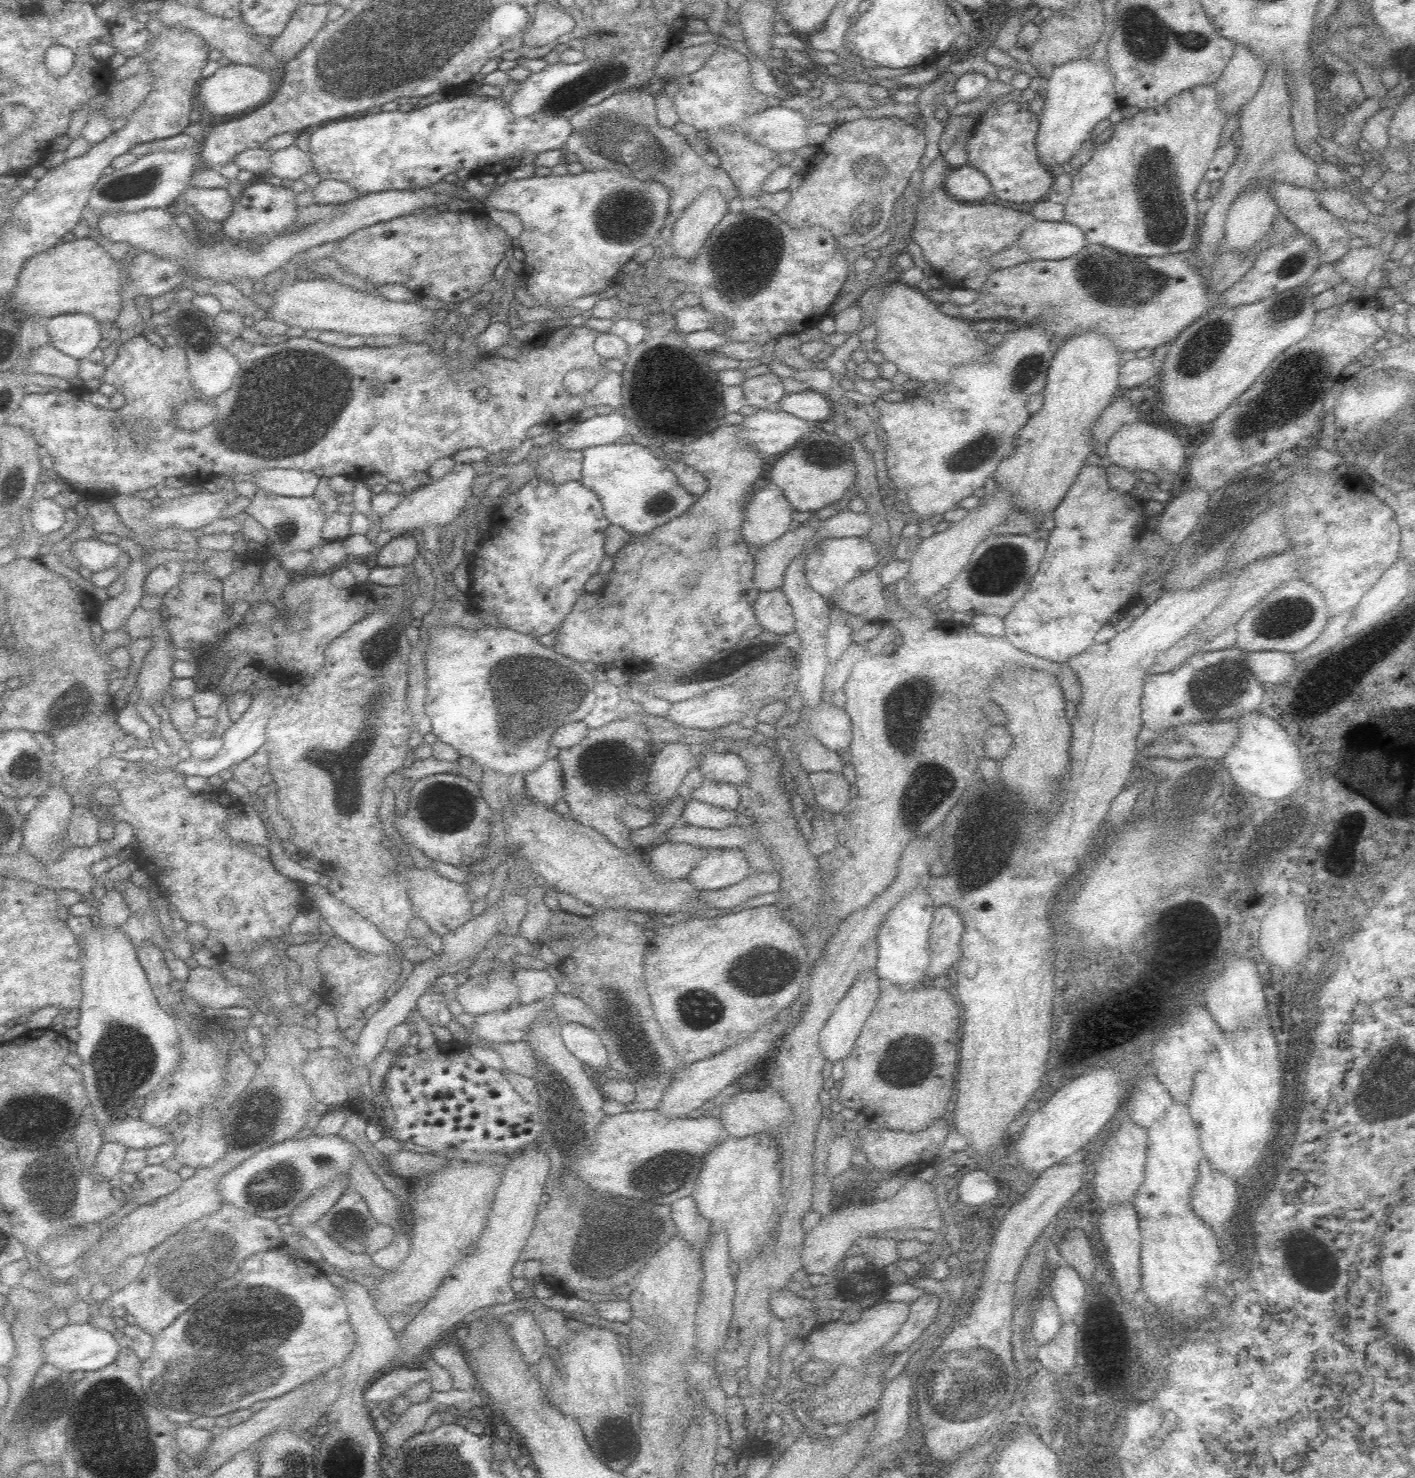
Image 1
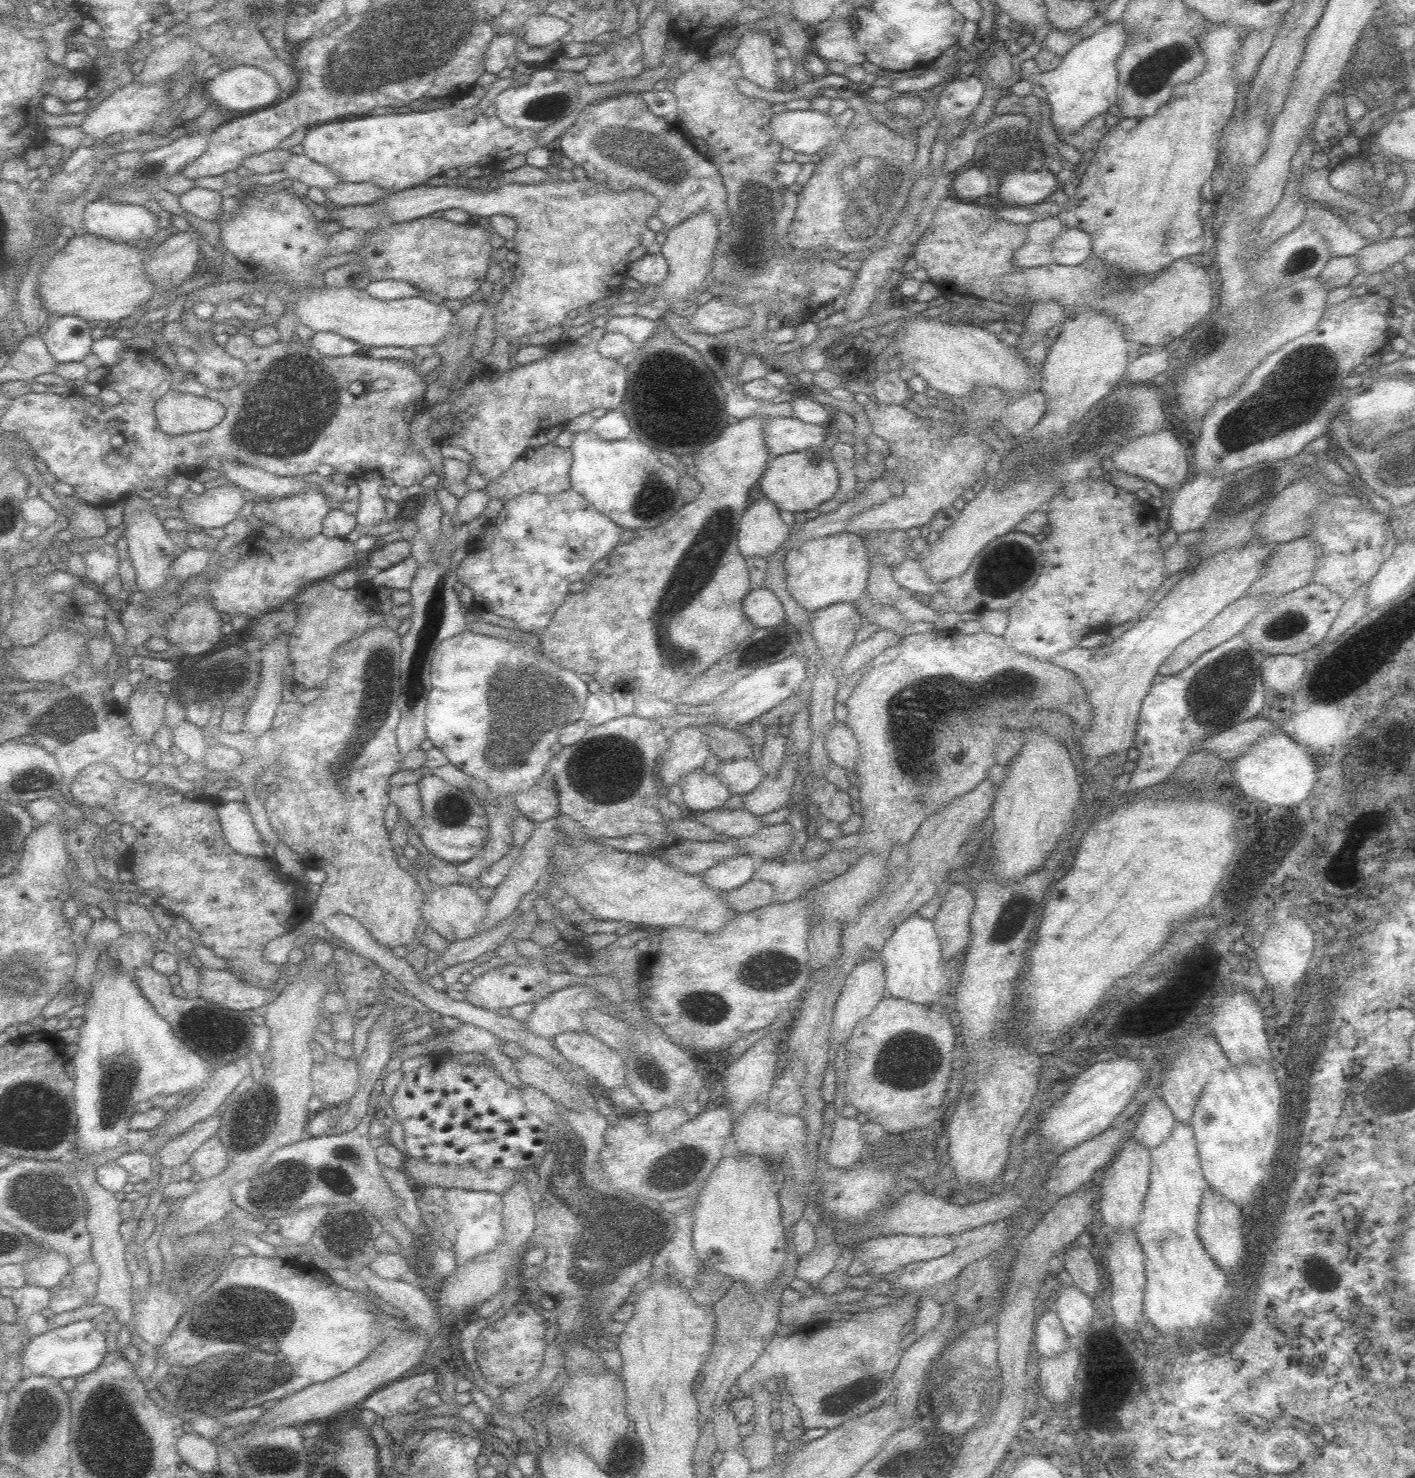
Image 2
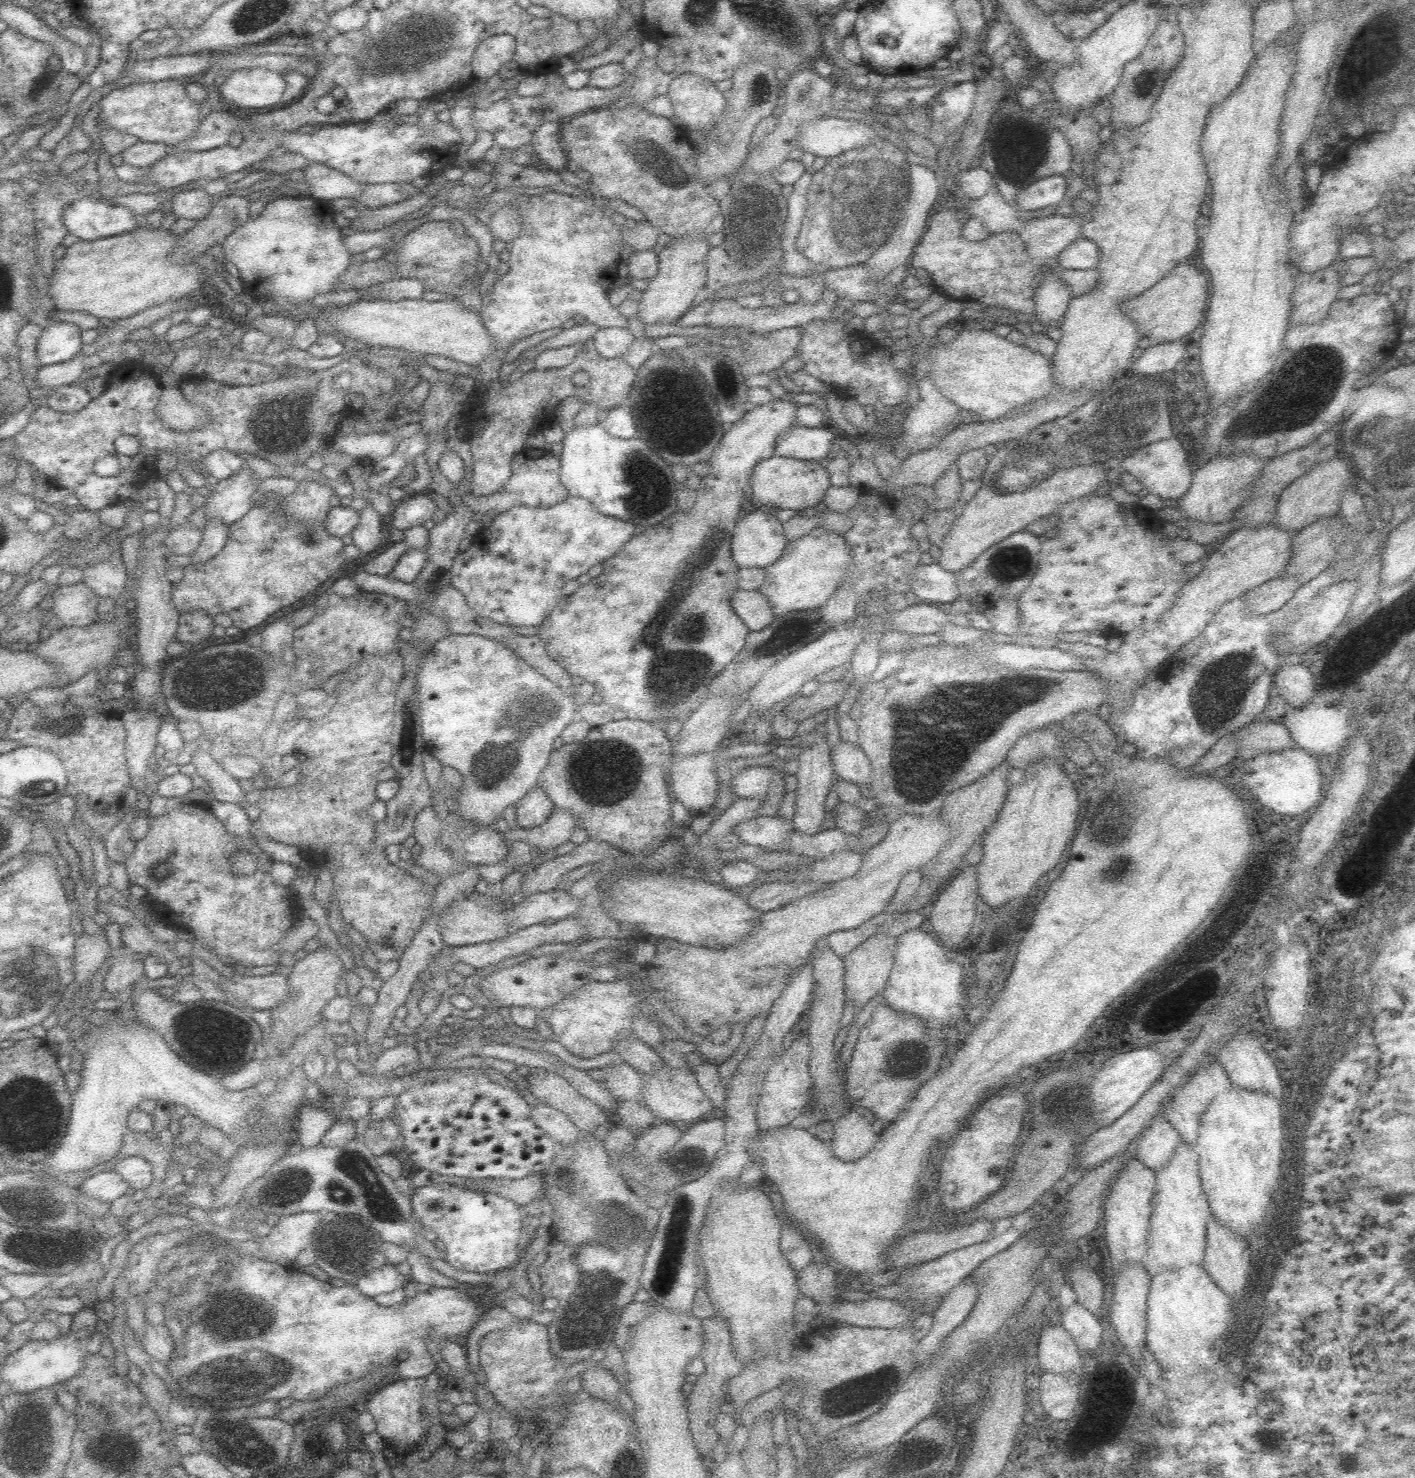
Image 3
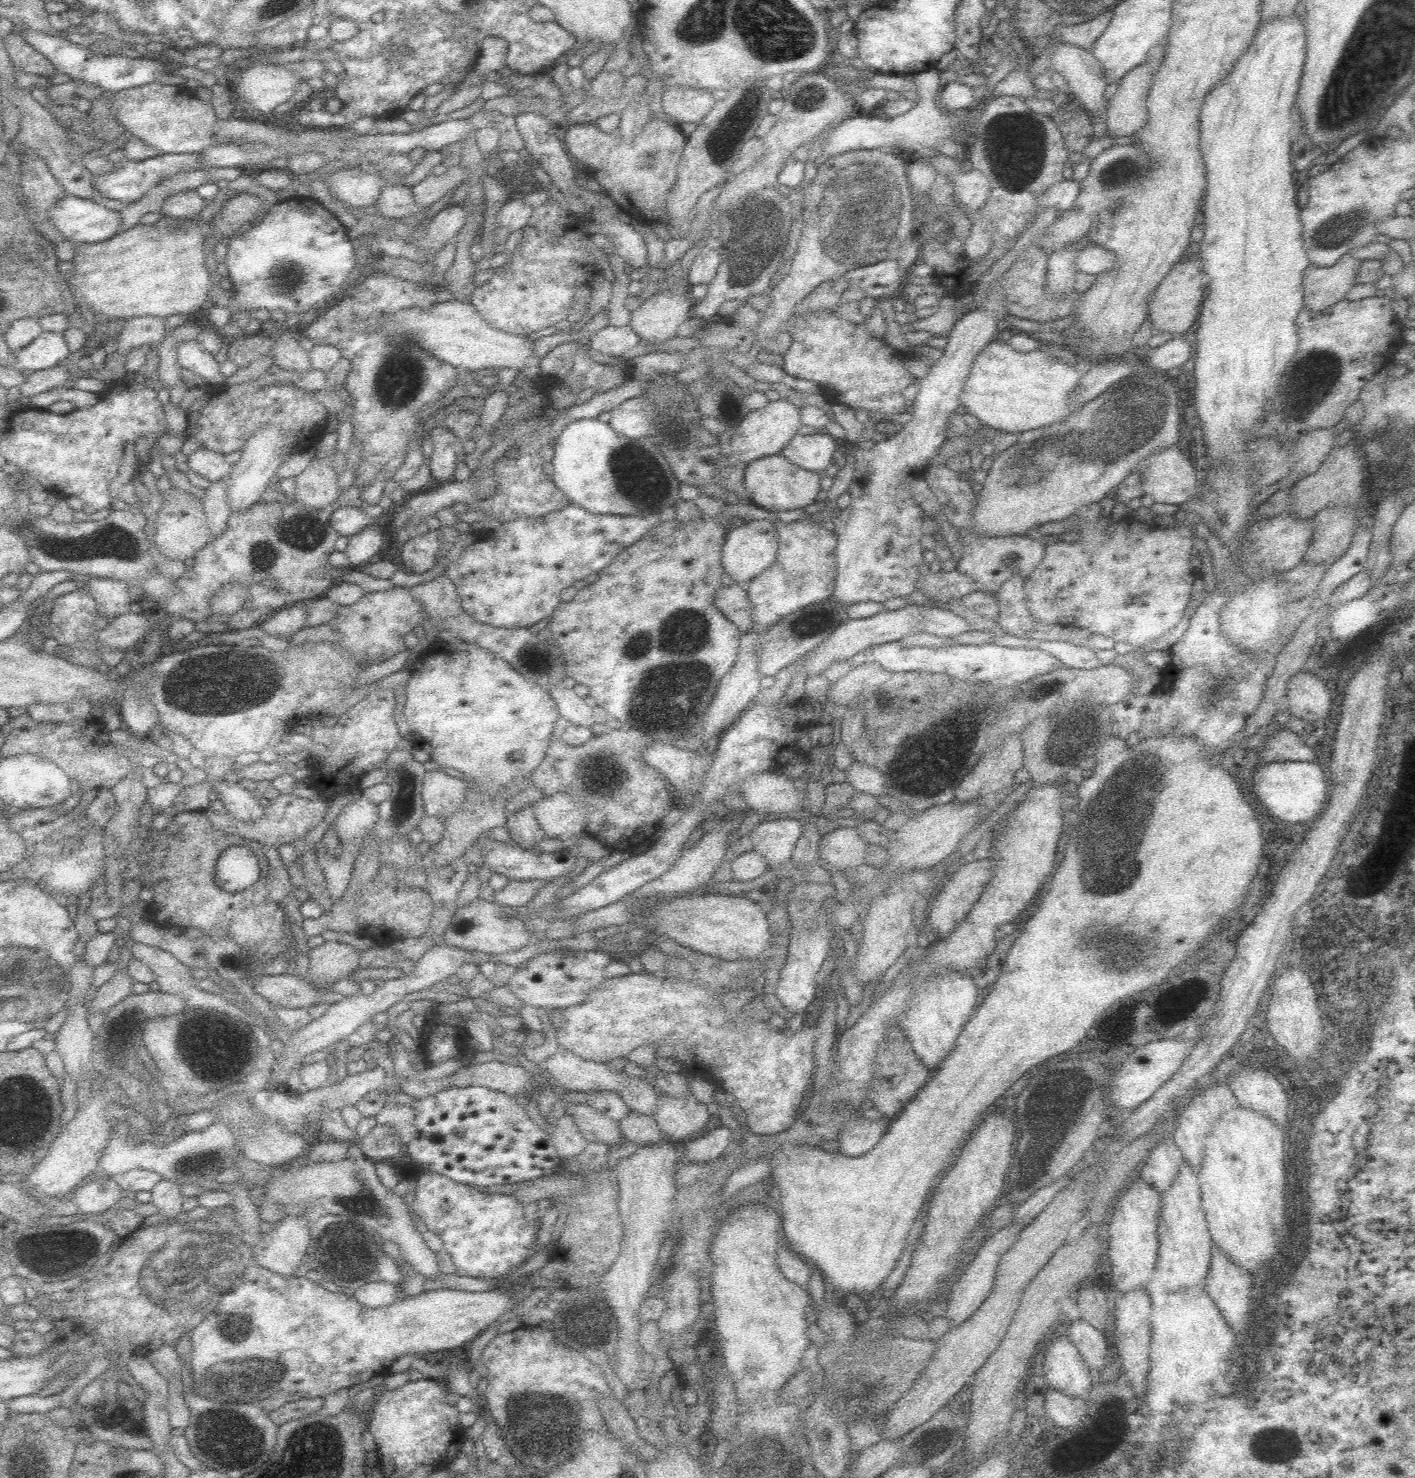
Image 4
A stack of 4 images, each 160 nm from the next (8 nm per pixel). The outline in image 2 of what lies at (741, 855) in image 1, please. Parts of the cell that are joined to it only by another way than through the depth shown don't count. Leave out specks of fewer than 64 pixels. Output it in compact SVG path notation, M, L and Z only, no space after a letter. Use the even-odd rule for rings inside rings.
M749 855L732 856L722 859L704 874L704 882L722 892L733 891L755 877L754 867L757 860Z

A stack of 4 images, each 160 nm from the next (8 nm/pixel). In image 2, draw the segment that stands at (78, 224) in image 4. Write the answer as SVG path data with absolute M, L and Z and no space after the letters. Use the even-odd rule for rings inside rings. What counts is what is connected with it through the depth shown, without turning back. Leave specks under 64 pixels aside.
M100 198L90 202L82 214L86 233L116 242L151 241L164 222L162 215L153 214L144 205L110 202Z

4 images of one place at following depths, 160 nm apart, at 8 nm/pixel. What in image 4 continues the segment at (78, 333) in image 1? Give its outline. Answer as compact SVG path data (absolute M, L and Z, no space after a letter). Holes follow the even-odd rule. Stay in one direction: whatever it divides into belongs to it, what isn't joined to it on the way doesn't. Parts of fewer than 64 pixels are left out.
M44 331L23 350L12 354L7 362L16 366L20 372L28 374L57 366L58 362L68 355L69 350L63 334Z

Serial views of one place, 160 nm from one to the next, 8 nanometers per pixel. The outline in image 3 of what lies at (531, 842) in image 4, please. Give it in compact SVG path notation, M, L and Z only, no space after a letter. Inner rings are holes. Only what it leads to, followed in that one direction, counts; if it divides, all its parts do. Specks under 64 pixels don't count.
M536 786L515 806L518 828L530 830L542 826L553 814L555 807L550 798Z

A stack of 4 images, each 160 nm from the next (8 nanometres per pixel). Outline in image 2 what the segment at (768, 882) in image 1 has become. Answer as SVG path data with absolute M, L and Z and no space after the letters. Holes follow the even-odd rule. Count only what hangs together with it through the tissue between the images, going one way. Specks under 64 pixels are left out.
M754 877L733 891L726 891L724 898L736 912L750 912L772 903L773 888L762 879Z

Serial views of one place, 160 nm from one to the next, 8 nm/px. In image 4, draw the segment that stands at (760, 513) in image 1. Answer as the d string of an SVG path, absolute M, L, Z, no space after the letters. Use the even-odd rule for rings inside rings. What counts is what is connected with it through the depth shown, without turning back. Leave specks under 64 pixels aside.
M746 516L744 524L728 531L722 546L720 560L722 567L724 567L724 575L730 576L730 580L736 584L746 581L751 582L774 562L777 552L778 531L774 529L772 520L756 520Z

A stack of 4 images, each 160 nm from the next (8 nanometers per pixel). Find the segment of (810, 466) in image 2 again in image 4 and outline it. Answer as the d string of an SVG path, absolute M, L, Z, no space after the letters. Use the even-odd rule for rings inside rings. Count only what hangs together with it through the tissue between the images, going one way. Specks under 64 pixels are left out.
M780 454L770 456L770 458L759 458L747 464L743 476L743 486L748 492L749 502L756 507L768 508L772 512L777 513L778 510L798 510L810 506L816 502L816 495L820 492L820 478L821 474L816 471L802 469Z

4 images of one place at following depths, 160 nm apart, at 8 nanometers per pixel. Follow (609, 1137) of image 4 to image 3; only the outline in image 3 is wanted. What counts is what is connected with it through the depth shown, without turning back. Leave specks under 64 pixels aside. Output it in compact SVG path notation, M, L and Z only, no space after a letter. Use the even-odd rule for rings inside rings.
M542 1069L532 1070L528 1080L530 1080L528 1090L538 1099L538 1102L562 1111L578 1127L580 1133L593 1133L598 1127L611 1124L613 1121L596 1103L582 1097L571 1083L555 1072Z

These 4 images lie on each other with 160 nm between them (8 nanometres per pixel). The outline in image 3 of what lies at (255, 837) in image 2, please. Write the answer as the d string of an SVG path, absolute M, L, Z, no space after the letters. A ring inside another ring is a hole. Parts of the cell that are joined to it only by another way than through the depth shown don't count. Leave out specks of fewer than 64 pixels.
M208 797L204 802L214 817L220 820L225 826L226 831L236 837L251 837L251 827L253 822L249 820L249 814L246 805L229 804L228 802L219 802Z

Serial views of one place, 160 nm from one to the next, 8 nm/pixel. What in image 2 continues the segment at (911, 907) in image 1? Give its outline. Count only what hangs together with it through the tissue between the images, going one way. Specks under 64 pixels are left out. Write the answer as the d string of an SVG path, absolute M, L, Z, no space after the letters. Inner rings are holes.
M918 914L904 920L896 932L888 938L886 946L880 951L879 957L886 966L886 994L896 998L908 998L912 1002L930 1004L934 998L942 996L944 986L948 982L948 974L940 968L940 964L948 964L956 968L956 964L945 963L941 956L941 942L931 919L922 918Z

